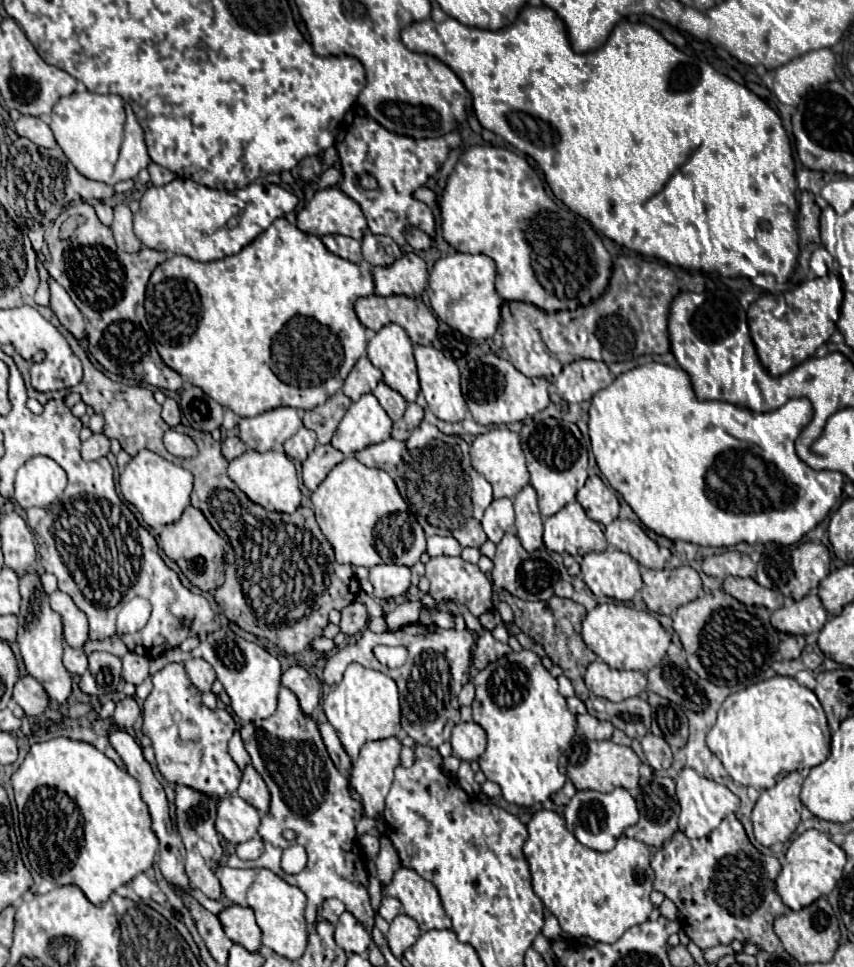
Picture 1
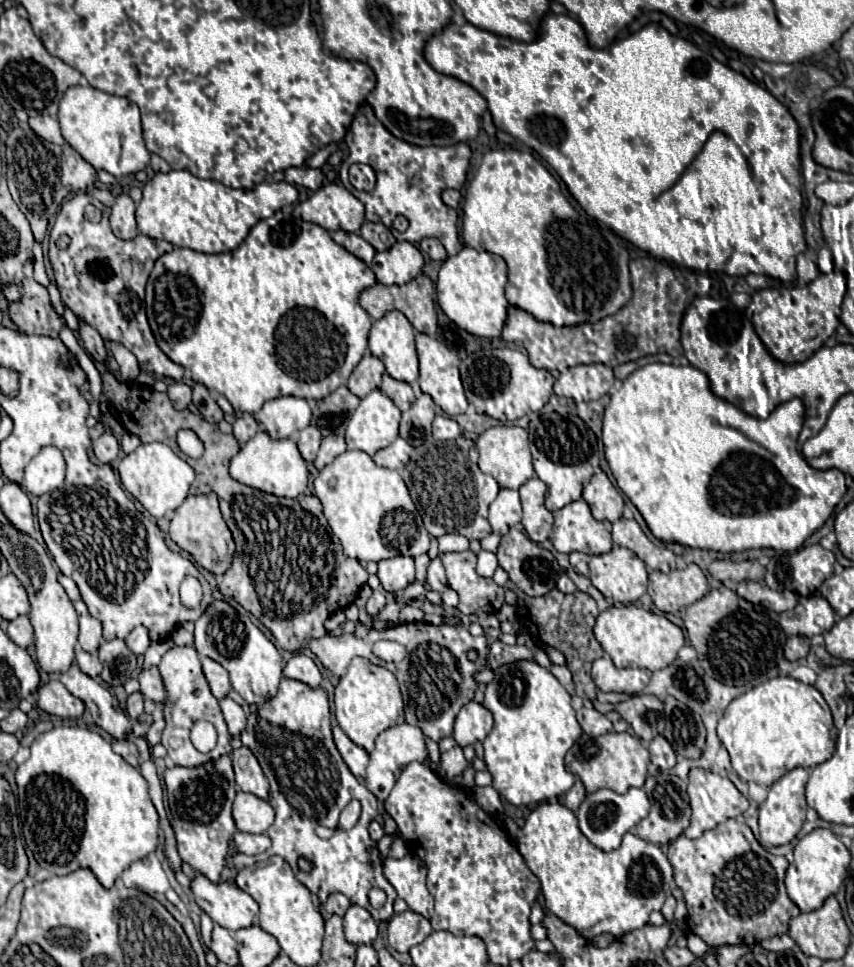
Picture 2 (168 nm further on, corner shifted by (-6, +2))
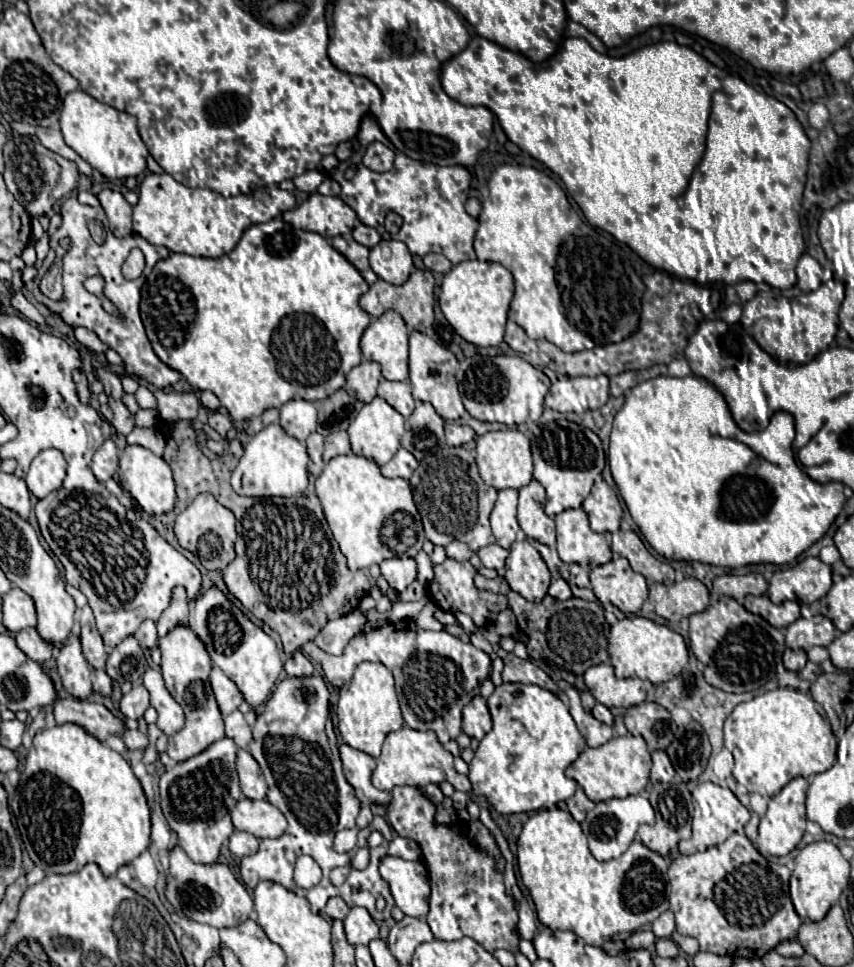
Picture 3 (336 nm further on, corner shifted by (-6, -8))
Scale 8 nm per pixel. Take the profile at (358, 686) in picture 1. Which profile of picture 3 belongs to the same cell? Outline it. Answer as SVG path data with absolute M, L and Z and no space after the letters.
M361 663L355 669L353 679L339 691L337 703L339 717L339 733L347 745L359 749L371 757L381 755L381 745L391 731L399 731L403 727L403 717L393 685L393 675L381 663Z

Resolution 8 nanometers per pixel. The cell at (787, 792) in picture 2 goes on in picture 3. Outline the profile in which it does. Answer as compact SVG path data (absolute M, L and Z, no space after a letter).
M797 777L797 779L789 781L775 797L769 799L769 809L761 817L759 837L757 837L757 843L755 843L757 851L763 857L767 857L767 855L773 855L773 857L787 855L801 841L801 837L805 833L805 793L807 793L807 787L809 787L807 779Z

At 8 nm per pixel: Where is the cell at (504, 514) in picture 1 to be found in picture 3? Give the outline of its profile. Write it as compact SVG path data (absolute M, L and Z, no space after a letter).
M501 489L497 503L491 513L491 529L497 543L505 549L511 547L515 535L519 531L517 521L517 491L515 489Z

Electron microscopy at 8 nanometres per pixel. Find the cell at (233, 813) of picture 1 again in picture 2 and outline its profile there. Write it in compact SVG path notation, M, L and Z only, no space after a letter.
M239 791L233 803L233 819L239 831L265 833L275 819L275 811L269 801L255 797L253 793Z

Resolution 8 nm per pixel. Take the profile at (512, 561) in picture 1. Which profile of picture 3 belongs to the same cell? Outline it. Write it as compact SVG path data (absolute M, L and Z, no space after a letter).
M515 541L509 549L505 571L505 579L515 593L533 603L543 601L551 575L535 547L531 547L527 541Z

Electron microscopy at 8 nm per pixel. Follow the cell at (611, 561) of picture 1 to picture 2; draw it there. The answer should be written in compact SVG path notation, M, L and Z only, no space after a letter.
M613 545L609 553L589 559L589 579L603 593L605 589L619 603L635 603L647 591L645 563L631 551Z

